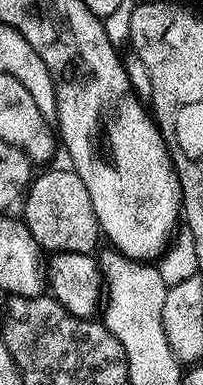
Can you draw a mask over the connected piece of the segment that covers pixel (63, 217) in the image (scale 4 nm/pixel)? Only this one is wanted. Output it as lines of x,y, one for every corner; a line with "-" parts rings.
45,171
38,179
36,176
23,196
24,203
24,223
42,252
93,255
98,250
97,242
103,239
101,226
95,217
95,205
91,205
87,185
83,185
76,171

